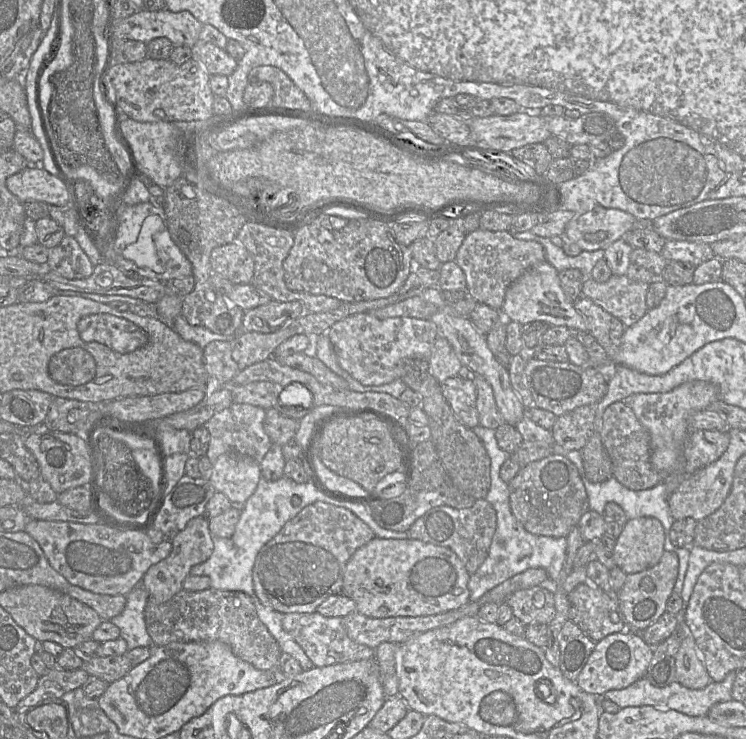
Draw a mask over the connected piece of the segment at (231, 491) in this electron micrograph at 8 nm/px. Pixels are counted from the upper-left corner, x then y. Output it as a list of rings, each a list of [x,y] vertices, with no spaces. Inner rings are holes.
[[[221,455],[212,465],[209,480],[234,506],[242,506],[255,492],[261,478],[260,463],[248,456]]]

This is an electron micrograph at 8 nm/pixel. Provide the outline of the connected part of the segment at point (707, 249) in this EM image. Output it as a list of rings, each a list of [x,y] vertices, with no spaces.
[[[666,240],[661,254],[667,261],[681,261],[694,266],[714,257],[710,244],[679,240]]]

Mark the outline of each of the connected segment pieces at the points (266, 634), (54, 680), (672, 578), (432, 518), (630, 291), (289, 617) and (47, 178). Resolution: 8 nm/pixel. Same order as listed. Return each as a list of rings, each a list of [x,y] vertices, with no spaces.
[[[209,588],[192,592],[182,589],[162,603],[148,599],[144,617],[146,630],[156,646],[172,642],[220,641],[227,644],[237,657],[258,670],[282,669],[279,644],[259,619],[251,597],[242,591]]]
[[[55,667],[49,669],[45,675],[39,677],[34,691],[23,698],[14,710],[18,713],[44,700],[61,699],[65,693],[76,688],[83,688],[90,679],[91,676],[82,668],[64,670]]]
[[[664,551],[654,567],[626,576],[622,589],[616,593],[616,600],[627,628],[642,632],[666,612],[668,598],[673,593],[677,580],[678,567],[677,555],[674,552]]]
[[[480,499],[471,507],[460,510],[449,506],[435,507],[418,518],[407,532],[409,539],[421,540],[453,551],[471,576],[486,560],[496,527],[495,510],[485,499]]]
[[[612,275],[606,282],[596,282],[592,277],[586,277],[582,285],[582,296],[589,298],[603,310],[619,319],[624,326],[630,327],[639,321],[649,310],[646,295],[649,284],[629,279],[627,275]]]
[[[317,612],[286,613],[282,617],[282,627],[303,649],[314,667],[375,659],[375,650],[348,637],[343,617],[325,617]]]
[[[29,162],[29,167],[6,179],[8,190],[21,202],[44,202],[55,206],[71,206],[74,185],[47,172],[41,163]]]

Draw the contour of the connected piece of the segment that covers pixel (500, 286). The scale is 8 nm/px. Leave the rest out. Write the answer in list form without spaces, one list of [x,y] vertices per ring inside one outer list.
[[[479,228],[466,235],[455,261],[465,274],[467,293],[477,303],[501,310],[509,285],[528,268],[545,261],[545,250],[539,242],[516,239],[509,231]]]

